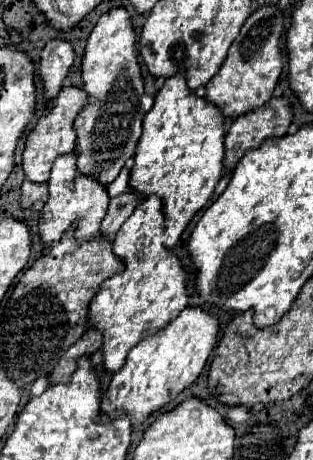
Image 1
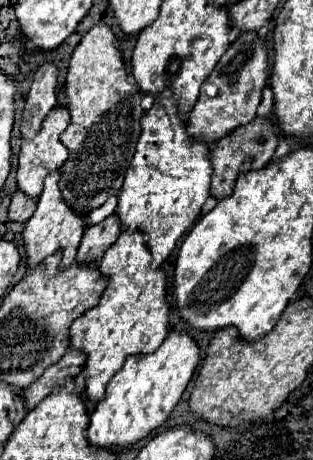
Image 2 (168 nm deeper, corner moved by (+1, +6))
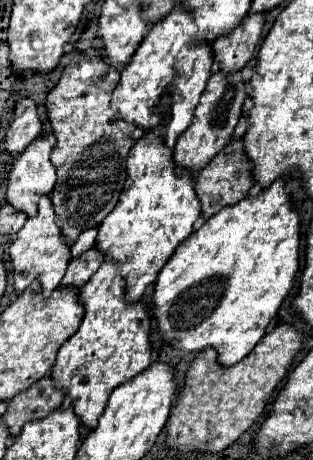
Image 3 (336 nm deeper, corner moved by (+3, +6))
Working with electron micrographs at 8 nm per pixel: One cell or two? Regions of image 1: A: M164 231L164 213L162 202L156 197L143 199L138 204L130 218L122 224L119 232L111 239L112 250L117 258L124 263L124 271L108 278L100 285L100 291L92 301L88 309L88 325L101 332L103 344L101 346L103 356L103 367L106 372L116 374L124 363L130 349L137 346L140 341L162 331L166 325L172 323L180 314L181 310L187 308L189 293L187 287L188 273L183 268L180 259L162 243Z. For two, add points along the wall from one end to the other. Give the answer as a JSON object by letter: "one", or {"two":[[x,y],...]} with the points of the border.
{"A":"one"}

